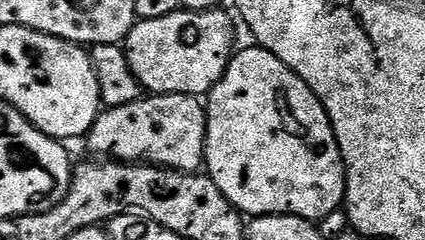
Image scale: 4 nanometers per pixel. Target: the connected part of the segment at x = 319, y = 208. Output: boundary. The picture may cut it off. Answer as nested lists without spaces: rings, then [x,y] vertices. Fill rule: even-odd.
[[[250,44],[247,50],[239,49],[230,59],[224,76],[210,89],[204,105],[206,108],[205,173],[216,184],[216,188],[220,188],[222,195],[243,215],[291,214],[297,218],[305,218],[307,222],[317,223],[332,212],[336,212],[345,203],[346,165],[342,162],[342,153],[338,147],[332,124],[328,120],[328,112],[324,108],[324,104],[320,104],[316,92],[312,92],[312,88],[308,88],[308,84],[304,84],[304,80],[300,80],[300,76],[296,76],[296,72],[292,72],[292,68],[288,68],[288,64],[284,64],[284,60],[272,56],[272,52],[268,52],[263,46],[257,44]]]

